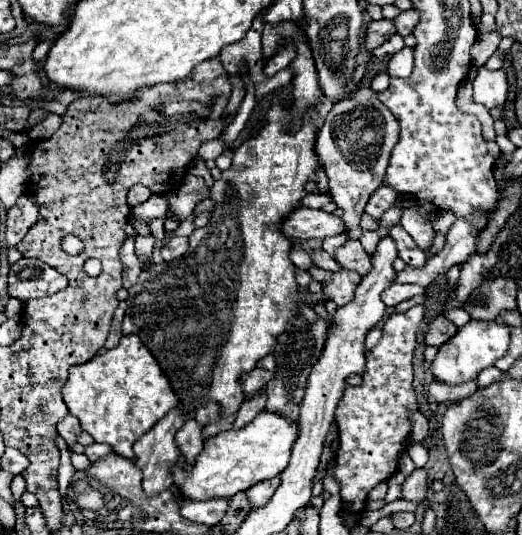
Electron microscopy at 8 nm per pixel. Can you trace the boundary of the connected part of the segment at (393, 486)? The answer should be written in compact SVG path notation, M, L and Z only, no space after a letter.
M397 471L390 479L387 481L388 484L388 492L384 499L385 503L391 503L400 499L401 494L401 485L405 481L405 476Z

